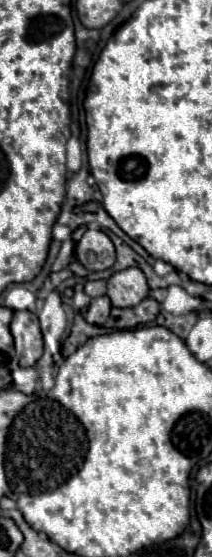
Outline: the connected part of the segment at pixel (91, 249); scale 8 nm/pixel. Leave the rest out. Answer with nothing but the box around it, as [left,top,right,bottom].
[75,229,115,271]

